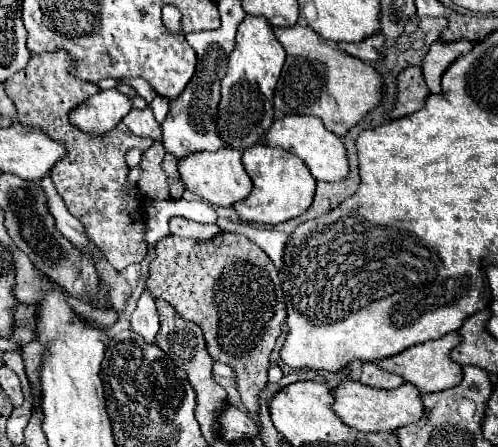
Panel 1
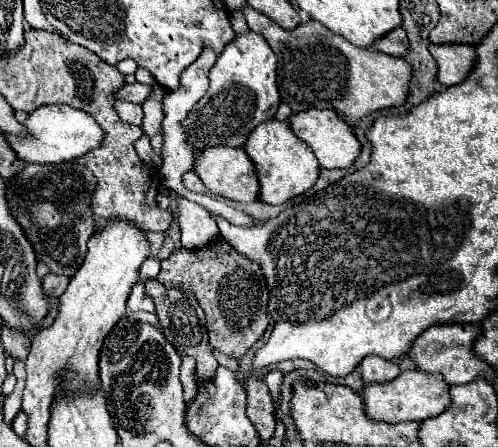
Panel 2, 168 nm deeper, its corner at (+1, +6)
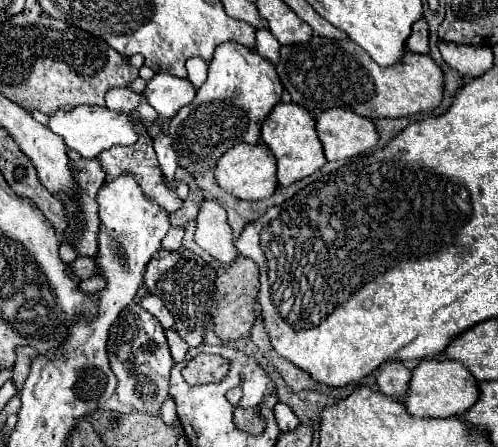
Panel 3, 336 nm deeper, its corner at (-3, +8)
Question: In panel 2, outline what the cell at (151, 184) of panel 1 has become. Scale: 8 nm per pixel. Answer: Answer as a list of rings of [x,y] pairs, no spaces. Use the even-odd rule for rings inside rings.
[[[156,84],[152,96],[142,104],[142,110],[144,110],[142,130],[150,138],[162,130],[162,96],[164,96],[164,90]]]

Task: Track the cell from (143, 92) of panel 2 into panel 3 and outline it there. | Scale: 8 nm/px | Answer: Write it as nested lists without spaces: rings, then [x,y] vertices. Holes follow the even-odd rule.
[[[156,74],[142,92],[146,102],[162,118],[174,118],[182,106],[192,102],[194,94],[196,90],[192,84],[188,84],[188,80],[176,78],[172,74]]]

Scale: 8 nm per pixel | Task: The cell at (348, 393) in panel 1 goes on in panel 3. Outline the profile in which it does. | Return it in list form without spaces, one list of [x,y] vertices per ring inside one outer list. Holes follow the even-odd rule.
[[[422,360],[412,370],[412,378],[406,390],[408,392],[400,396],[400,402],[404,404],[408,414],[418,418],[450,418],[460,416],[460,412],[466,412],[476,402],[478,382],[460,362]]]

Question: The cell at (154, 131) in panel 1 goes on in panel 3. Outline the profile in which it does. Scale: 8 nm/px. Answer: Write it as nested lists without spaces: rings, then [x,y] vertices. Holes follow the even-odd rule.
[[[112,88],[106,92],[106,106],[114,112],[136,112],[142,96],[128,88]]]

